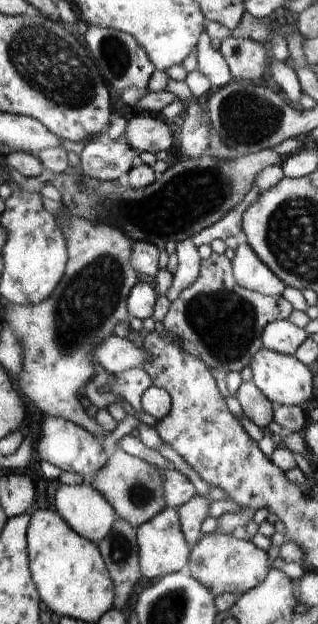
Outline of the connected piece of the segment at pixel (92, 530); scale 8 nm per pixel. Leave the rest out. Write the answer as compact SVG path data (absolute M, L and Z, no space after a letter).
M87 483L72 486L62 484L56 493L54 505L56 512L77 535L96 545L110 535L112 527L119 519L117 512L114 511L109 501L102 496L102 493Z

